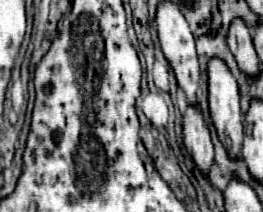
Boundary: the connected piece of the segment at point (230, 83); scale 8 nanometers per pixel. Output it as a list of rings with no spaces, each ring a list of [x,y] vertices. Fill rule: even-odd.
[[[211,57],[207,65],[207,75],[209,75],[209,111],[213,125],[229,155],[237,157],[243,139],[237,81],[221,57]]]

